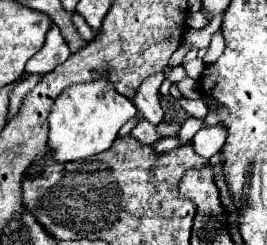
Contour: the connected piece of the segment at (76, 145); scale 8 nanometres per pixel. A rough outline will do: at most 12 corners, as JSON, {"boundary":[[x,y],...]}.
{"boundary":[[102,79],[72,85],[50,111],[58,163],[112,147],[136,115]]}

